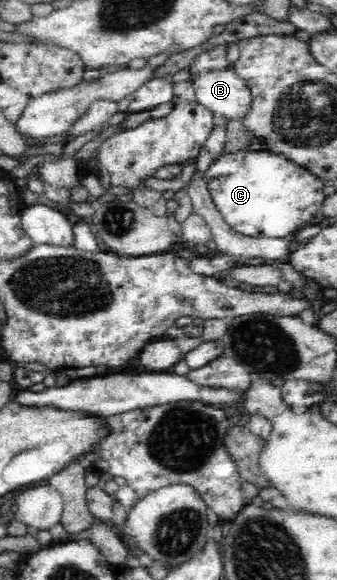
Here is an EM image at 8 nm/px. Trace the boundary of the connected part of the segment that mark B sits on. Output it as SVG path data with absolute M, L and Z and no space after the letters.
M233 69L202 70L192 83L197 103L212 114L219 113L227 120L237 121L250 109L252 96L248 85Z

